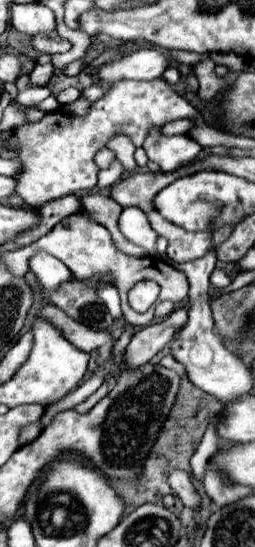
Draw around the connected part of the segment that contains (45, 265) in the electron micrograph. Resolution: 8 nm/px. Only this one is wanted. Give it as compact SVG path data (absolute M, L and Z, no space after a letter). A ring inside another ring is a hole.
M45 252L31 258L29 266L31 266L31 272L39 278L39 282L47 290L57 290L63 282L73 280L73 274L69 272L69 268L65 268L65 264L61 264L61 260L53 258Z

